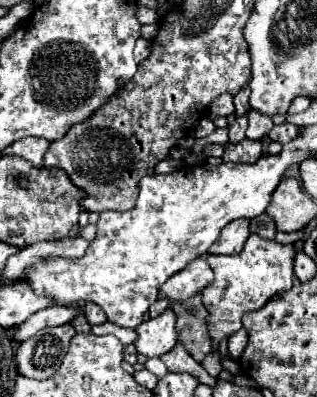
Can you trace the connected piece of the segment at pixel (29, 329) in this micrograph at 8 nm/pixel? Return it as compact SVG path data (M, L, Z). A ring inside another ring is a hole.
M52 306L52 308L44 308L40 312L36 312L34 316L30 316L30 320L26 320L24 324L20 324L16 328L16 342L22 342L26 338L30 338L34 332L42 330L42 328L48 328L48 326L60 326L60 324L66 324L70 320L74 320L76 316L80 316L84 310L74 306L74 308L58 308L58 306Z

